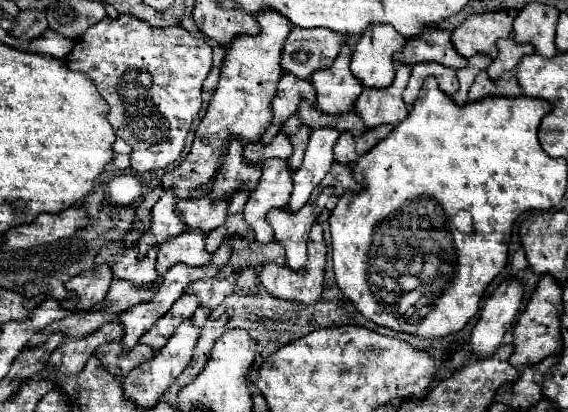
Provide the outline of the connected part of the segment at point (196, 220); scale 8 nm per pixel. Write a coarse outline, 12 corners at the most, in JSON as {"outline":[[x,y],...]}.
{"outline":[[211,190],[177,200],[187,226],[209,234],[225,222],[229,200]]}

